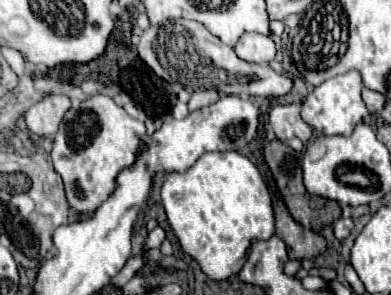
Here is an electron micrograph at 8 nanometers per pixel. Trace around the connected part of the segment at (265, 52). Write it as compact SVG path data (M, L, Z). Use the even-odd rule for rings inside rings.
M245 33L239 43L235 45L235 53L239 59L245 59L249 63L267 65L275 59L275 43L271 37L257 35L257 33Z

